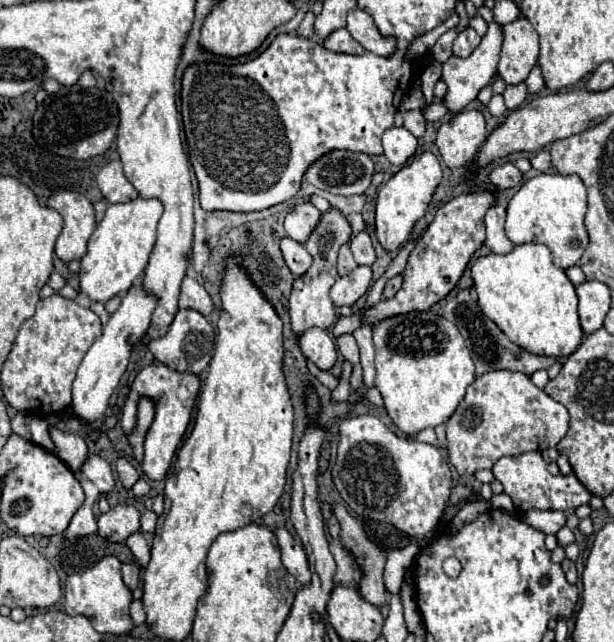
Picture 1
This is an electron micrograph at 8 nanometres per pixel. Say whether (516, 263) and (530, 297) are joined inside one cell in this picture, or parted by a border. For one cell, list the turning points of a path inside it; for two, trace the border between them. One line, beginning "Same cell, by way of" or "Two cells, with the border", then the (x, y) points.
Same cell, by way of (530, 279)

